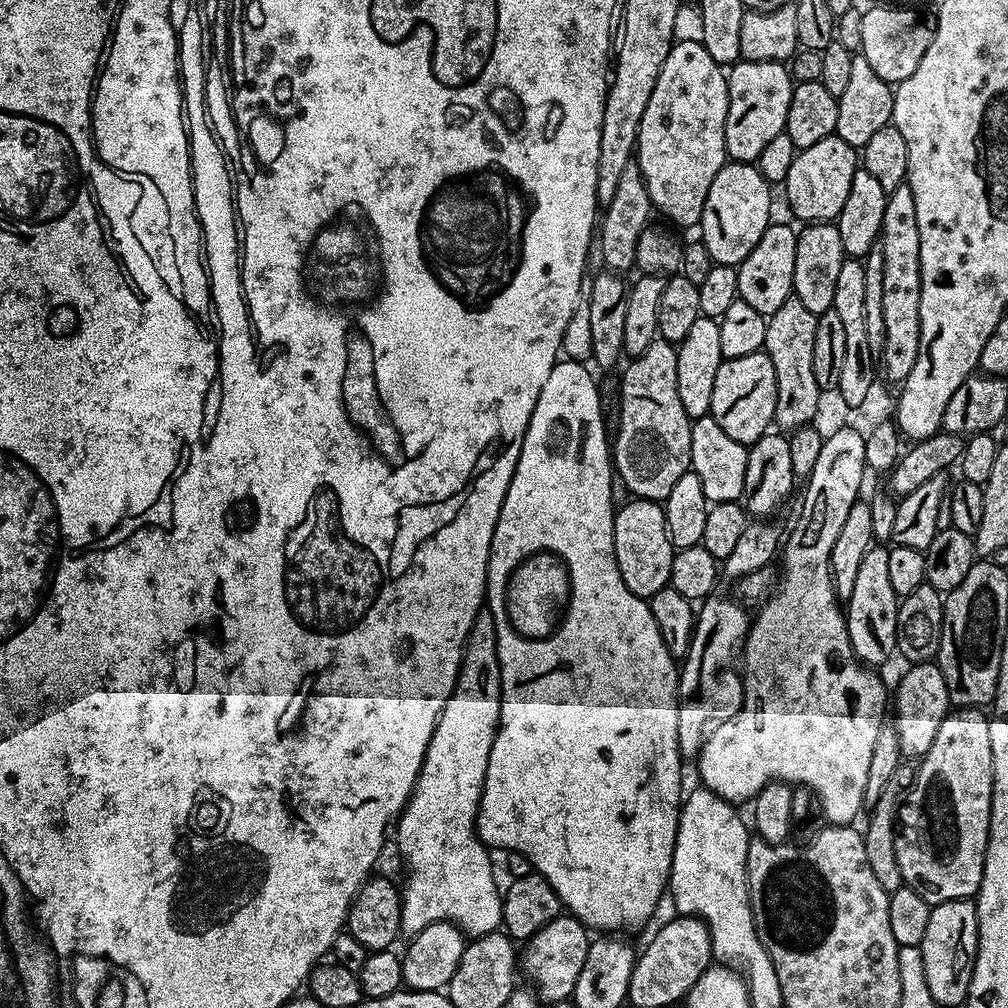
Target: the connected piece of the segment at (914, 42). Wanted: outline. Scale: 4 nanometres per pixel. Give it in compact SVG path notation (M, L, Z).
M872 8L862 15L862 42L859 51L870 62L874 74L893 86L910 78L932 41L933 25L908 8Z

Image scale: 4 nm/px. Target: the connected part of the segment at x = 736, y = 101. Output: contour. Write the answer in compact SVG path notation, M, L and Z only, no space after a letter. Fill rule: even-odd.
M741 59L727 69L728 109L724 127L724 150L729 161L750 164L759 161L762 150L788 127L788 111L794 81L781 61L754 62Z

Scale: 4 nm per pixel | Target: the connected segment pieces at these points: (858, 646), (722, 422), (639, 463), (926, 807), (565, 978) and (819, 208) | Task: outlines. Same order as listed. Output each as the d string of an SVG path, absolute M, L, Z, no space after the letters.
M873 546L866 550L858 575L854 577L854 590L846 597L846 623L852 652L861 664L884 664L896 652L896 619L899 603L894 585L890 582L888 548Z
M761 350L754 354L742 354L742 358L724 359L714 378L714 398L710 398L710 415L734 442L750 446L773 427L776 418L776 379L774 362Z
M656 339L642 350L642 354L631 357L628 369L620 380L620 429L610 444L610 455L615 475L632 491L633 497L641 500L663 502L667 500L674 482L682 478L692 467L692 421L678 398L678 354L677 345L669 340Z
M974 708L949 711L942 726L938 726L938 734L934 734L930 750L919 757L920 769L916 772L916 781L908 792L908 801L903 801L898 812L898 870L903 883L922 894L924 901L930 905L947 900L966 900L980 891L992 821L992 751L989 717L984 714Z
M562 914L558 918L554 918L546 926L542 926L542 930L538 930L538 934L534 934L527 940L522 948L522 972L523 975L525 972L530 979L537 980L540 983L538 996L541 1001L567 1001L571 997L574 986L578 982L578 974L582 974L584 969L589 943L589 929L581 920L576 919L571 914Z
M838 135L822 138L822 142L814 142L814 146L801 148L796 153L790 166L790 174L785 178L782 191L788 195L788 204L800 222L832 222L839 217L842 206L846 206L846 198L850 198L850 182L854 182L854 174L858 167L858 152Z

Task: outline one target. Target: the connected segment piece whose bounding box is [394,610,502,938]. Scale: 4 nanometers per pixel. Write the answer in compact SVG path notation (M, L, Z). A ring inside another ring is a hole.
M482 610L474 618L472 629L468 635L468 643L464 646L464 657L460 660L460 673L456 679L454 690L434 726L434 734L430 738L430 746L426 750L426 758L422 762L420 777L416 780L416 785L412 791L412 796L408 799L408 804L404 811L400 813L399 820L394 825L394 840L396 836L396 848L400 851L400 856L404 859L404 864L408 867L408 881L402 884L402 928L405 933L415 934L421 932L426 926L436 924L440 920L446 920L449 924L456 925L465 937L475 938L485 936L497 931L501 927L500 901L502 899L501 889L496 889L496 876L492 873L492 860L489 849L483 844L479 836L476 835L476 815L480 809L480 795L484 789L484 779L486 778L486 766L490 762L490 750L496 737L496 729L500 723L500 663L498 662L498 642L496 641L496 627L492 613Z

